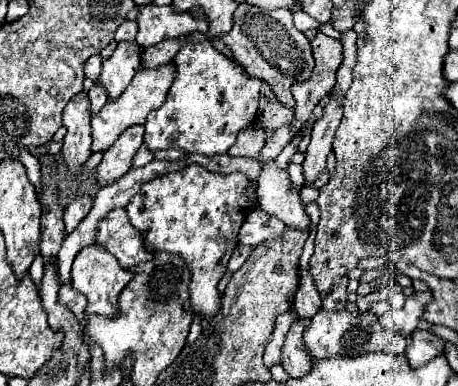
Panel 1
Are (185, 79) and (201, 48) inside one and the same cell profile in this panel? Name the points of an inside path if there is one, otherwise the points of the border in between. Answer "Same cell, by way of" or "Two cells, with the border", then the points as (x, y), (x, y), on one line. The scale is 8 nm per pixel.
Same cell, by way of (189, 71)

